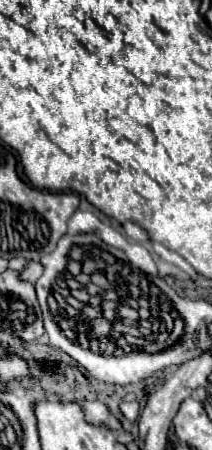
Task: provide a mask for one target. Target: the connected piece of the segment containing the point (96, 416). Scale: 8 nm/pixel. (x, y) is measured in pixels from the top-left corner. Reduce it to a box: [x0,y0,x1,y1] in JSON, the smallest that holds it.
[79,400,121,430]

